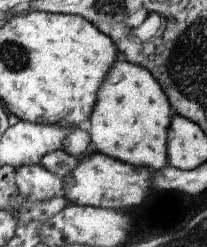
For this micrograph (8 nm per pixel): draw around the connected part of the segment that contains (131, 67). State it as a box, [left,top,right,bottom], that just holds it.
[90,60,172,170]

